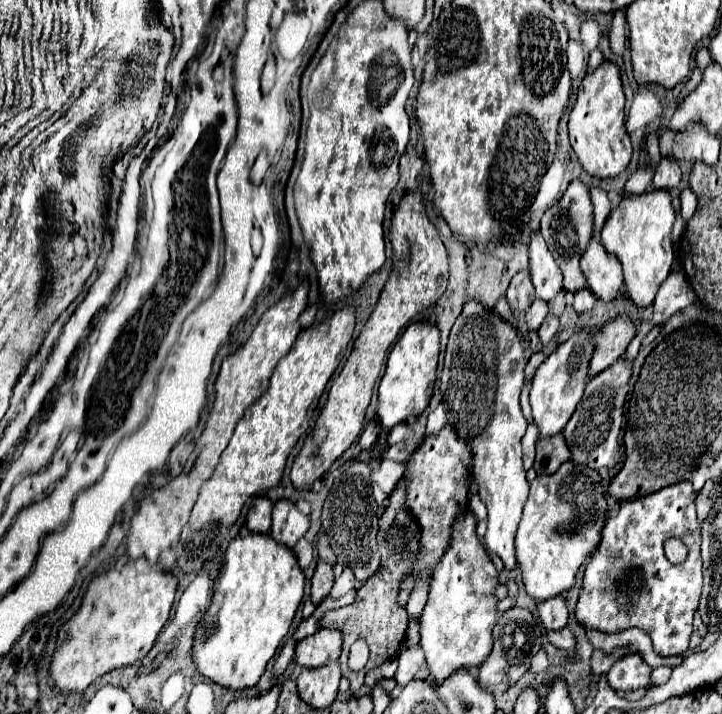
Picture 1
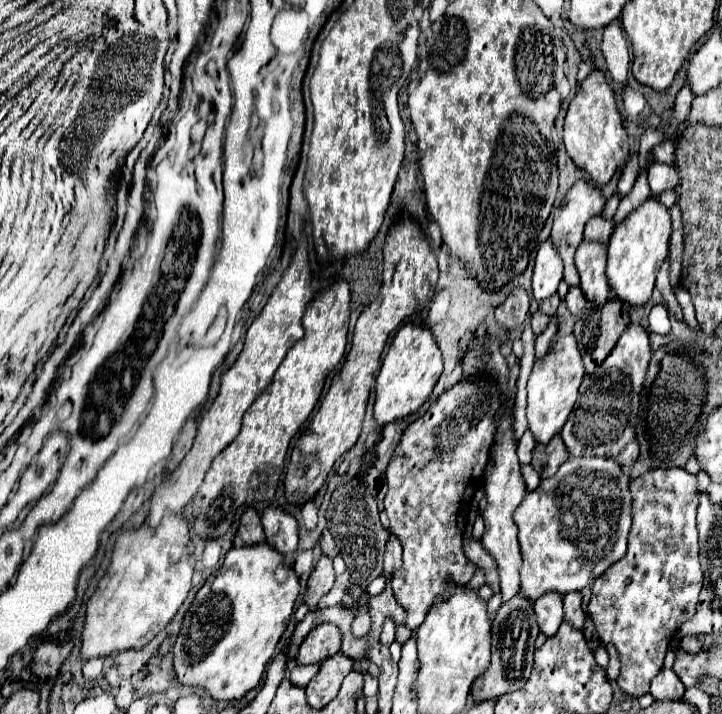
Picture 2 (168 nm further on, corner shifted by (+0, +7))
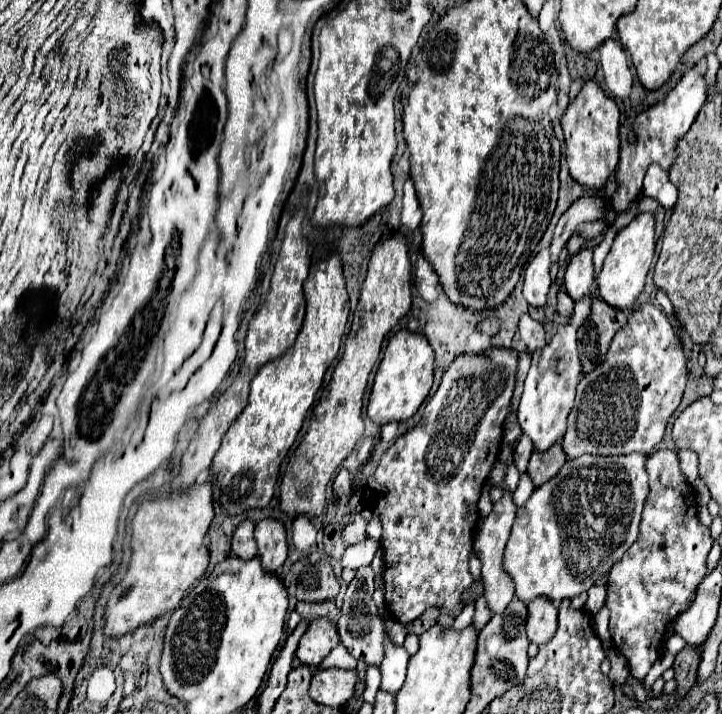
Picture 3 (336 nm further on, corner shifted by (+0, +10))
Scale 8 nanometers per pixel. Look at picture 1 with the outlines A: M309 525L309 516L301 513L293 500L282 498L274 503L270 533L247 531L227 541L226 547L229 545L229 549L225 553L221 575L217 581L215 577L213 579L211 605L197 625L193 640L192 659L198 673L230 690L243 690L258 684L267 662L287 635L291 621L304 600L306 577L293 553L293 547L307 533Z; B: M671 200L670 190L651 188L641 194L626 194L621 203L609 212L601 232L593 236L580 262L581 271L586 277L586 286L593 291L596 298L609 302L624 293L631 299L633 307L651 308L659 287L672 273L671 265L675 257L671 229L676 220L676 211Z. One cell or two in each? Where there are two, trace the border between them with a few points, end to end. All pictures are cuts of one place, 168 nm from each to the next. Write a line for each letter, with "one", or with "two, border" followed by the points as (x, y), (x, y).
A: two, border (269, 533), (279, 542), (283, 542), (292, 548)
B: two, border (598, 235), (602, 246), (620, 263), (623, 276), (623, 292)

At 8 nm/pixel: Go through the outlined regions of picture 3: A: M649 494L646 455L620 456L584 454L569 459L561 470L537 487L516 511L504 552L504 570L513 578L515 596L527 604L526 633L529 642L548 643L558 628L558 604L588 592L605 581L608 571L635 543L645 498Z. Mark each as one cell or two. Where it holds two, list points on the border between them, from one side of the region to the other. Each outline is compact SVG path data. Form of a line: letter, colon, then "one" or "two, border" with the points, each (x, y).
A: two, border (527, 604), (533, 598), (544, 595), (556, 605)

